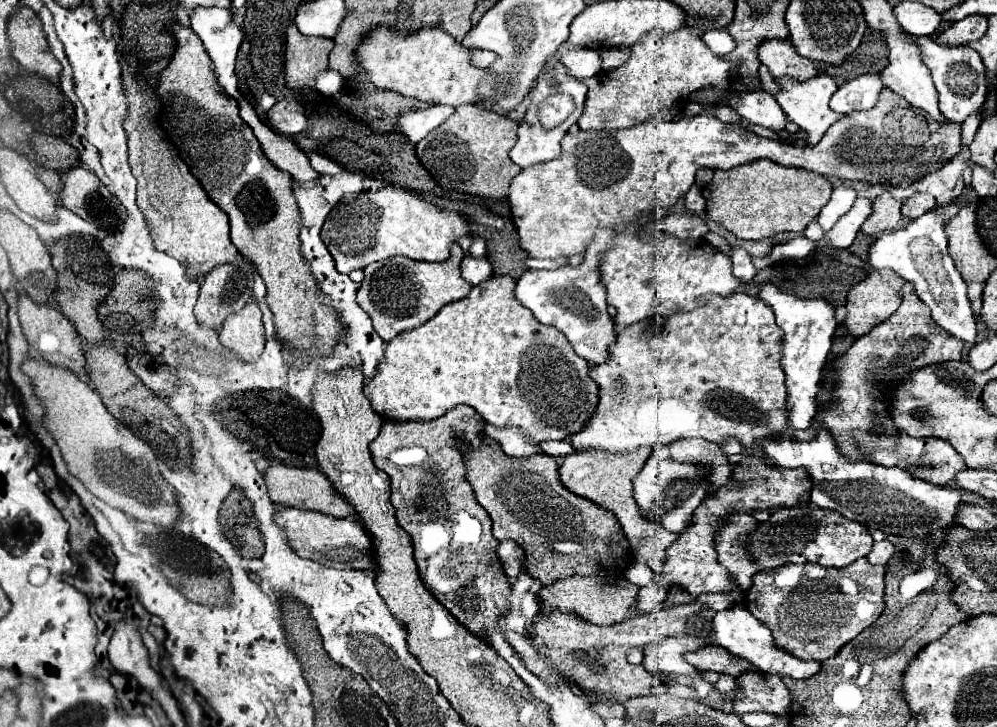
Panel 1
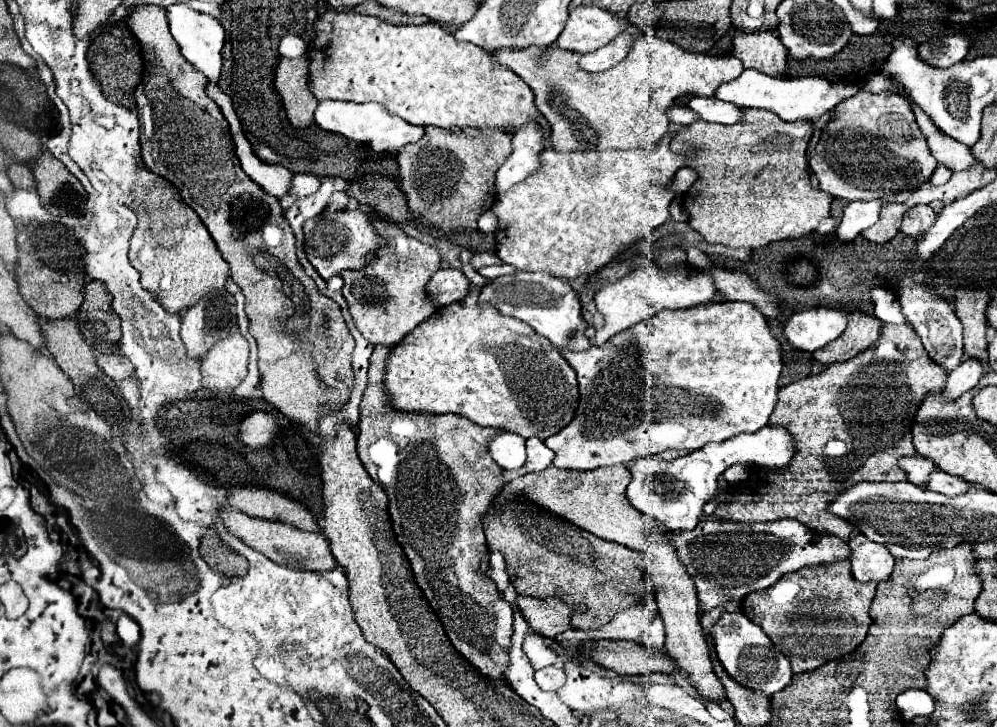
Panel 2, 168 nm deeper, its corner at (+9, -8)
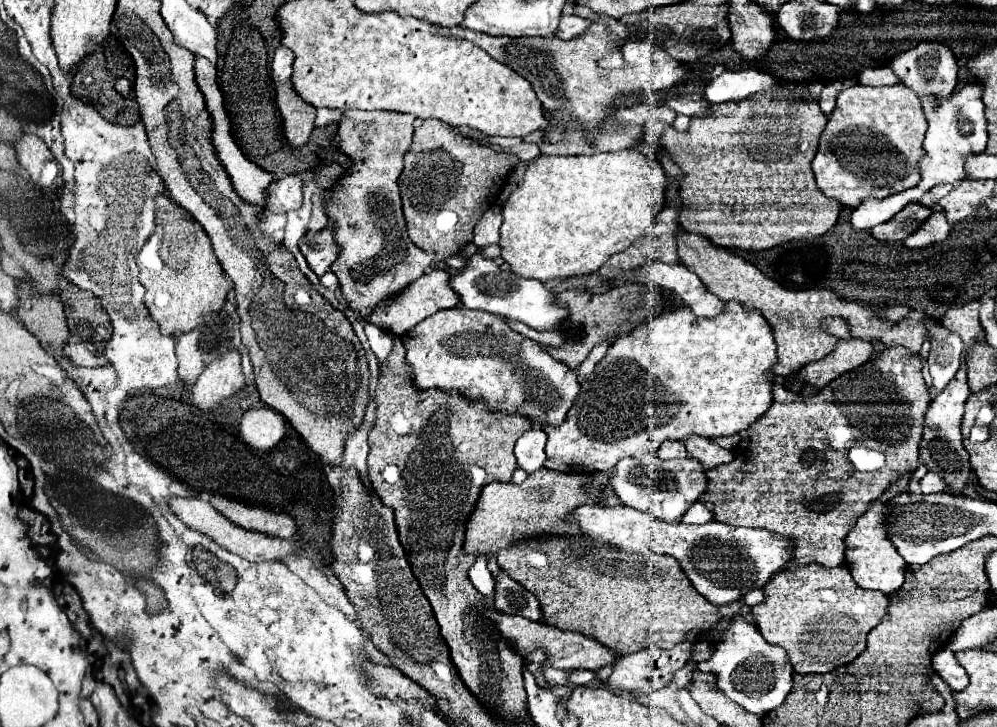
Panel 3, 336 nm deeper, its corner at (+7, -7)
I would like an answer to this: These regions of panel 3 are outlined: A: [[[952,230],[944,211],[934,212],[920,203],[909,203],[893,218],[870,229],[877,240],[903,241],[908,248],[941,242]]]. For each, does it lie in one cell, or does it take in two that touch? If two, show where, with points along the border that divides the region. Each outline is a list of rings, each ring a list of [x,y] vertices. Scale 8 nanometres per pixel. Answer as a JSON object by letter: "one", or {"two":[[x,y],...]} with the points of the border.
{"A":{"two":[[932,210],[918,226],[903,240]]}}

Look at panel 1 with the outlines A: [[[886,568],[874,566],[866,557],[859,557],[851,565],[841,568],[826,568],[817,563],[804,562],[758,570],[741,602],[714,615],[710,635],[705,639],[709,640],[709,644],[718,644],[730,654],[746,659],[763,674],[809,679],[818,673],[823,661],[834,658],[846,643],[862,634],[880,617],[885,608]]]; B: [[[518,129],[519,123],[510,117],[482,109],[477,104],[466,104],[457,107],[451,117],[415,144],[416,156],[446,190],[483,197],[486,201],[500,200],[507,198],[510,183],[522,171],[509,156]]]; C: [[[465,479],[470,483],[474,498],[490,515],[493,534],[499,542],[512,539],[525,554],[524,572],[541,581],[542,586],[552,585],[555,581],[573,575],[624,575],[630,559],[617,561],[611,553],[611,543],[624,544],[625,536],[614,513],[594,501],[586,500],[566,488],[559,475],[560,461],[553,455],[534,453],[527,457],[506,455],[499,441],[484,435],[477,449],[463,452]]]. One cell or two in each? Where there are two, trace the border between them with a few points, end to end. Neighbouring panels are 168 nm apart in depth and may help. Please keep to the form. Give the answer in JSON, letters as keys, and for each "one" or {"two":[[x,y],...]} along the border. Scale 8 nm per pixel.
{"A":{"two":[[741,601],[772,634],[773,640],[784,650],[797,658],[818,660],[821,663]]},"B":"one","C":"one"}

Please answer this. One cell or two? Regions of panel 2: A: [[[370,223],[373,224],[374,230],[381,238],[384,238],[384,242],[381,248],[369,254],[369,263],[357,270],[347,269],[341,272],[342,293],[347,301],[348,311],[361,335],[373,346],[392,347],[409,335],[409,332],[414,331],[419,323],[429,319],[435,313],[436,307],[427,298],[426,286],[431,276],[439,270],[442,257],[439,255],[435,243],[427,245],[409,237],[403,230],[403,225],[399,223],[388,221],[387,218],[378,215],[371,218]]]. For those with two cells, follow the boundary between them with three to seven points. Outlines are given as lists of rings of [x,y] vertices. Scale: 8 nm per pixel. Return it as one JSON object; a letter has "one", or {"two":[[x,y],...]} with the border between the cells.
{"A":"one"}

